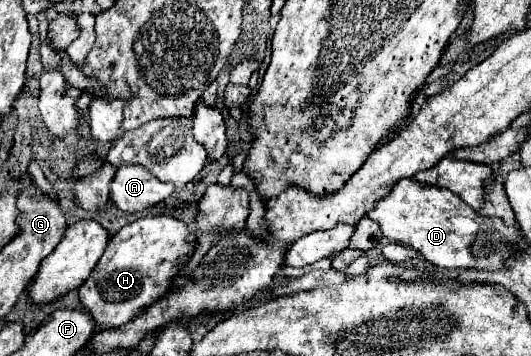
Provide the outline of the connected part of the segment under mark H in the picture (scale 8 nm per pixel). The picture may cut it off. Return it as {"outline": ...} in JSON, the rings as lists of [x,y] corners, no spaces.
{"outline":[[[166,215],[138,219],[112,235],[98,265],[78,287],[82,307],[90,311],[96,321],[94,333],[128,323],[142,307],[162,297],[162,293],[170,287],[172,277],[188,261],[194,245],[196,235],[190,233],[182,221]]]}

